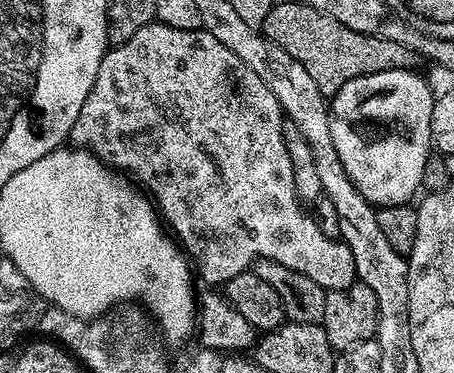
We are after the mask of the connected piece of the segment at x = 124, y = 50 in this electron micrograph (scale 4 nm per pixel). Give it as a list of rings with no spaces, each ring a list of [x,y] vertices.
[[[154,22],[143,26],[135,34],[131,34],[131,38],[120,41],[116,46],[110,47],[106,51],[103,62],[99,66],[99,74],[95,74],[95,82],[83,102],[83,110],[79,110],[79,118],[75,122],[71,136],[74,141],[92,149],[96,155],[102,158],[113,156],[112,163],[114,165],[122,164],[122,166],[117,166],[122,169],[130,168],[134,172],[132,175],[139,181],[140,187],[151,197],[158,213],[163,217],[164,223],[168,225],[172,235],[176,237],[182,249],[187,253],[196,275],[198,272],[209,283],[206,285],[224,286],[229,283],[231,278],[235,278],[235,274],[246,271],[254,261],[262,258],[274,260],[288,268],[296,268],[298,272],[307,274],[307,278],[311,278],[311,282],[315,282],[326,290],[346,288],[357,280],[355,254],[351,254],[351,250],[344,240],[334,238],[330,233],[324,232],[316,215],[309,213],[308,216],[305,213],[306,205],[297,195],[295,170],[291,166],[291,154],[287,150],[287,142],[285,141],[286,127],[287,117],[281,111],[281,103],[277,101],[275,94],[267,86],[267,82],[263,82],[261,75],[251,66],[247,66],[247,62],[243,62],[243,58],[239,58],[239,54],[227,50],[227,46],[223,46],[223,42],[219,42],[219,38],[215,38],[200,26],[172,28],[169,24]]]

